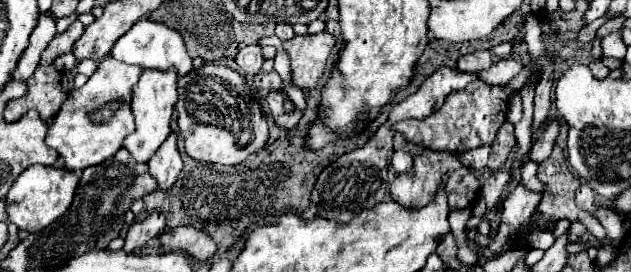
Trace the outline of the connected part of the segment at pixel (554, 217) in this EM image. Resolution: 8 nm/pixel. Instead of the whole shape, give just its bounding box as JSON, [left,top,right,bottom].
[536,144,606,242]

